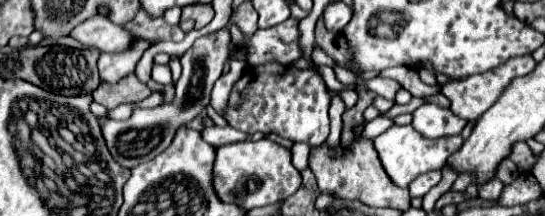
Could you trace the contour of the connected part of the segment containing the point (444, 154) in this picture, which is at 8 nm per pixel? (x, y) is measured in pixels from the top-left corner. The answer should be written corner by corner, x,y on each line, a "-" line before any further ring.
392,126
378,138
374,138
374,146
380,154
382,166
392,178
392,182
400,188
406,188
414,178
428,170
440,170
448,156
458,152
462,148
462,136
448,136
448,138
438,138
438,140
428,140
420,136
412,126

